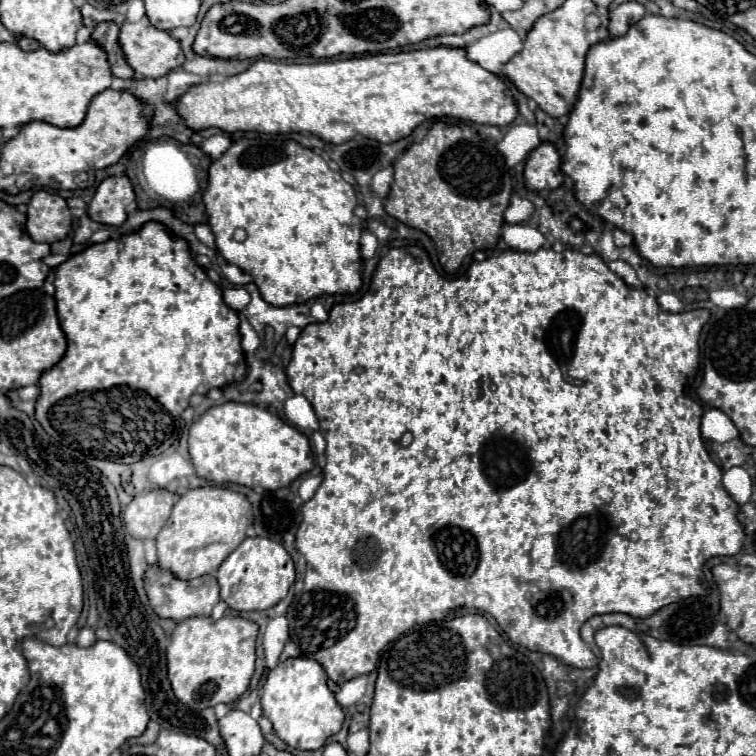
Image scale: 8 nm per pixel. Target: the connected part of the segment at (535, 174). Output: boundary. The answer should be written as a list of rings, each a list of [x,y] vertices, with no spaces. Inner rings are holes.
[[[543,142],[533,154],[529,154],[525,162],[525,186],[527,190],[541,192],[541,190],[555,190],[563,184],[561,172],[561,156],[557,154],[555,146]]]

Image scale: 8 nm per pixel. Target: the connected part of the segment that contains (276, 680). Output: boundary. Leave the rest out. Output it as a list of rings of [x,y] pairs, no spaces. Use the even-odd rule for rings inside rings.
[[[289,658],[269,670],[263,684],[261,708],[271,720],[275,734],[295,750],[323,748],[325,742],[341,730],[345,720],[341,706],[337,706],[333,692],[327,688],[323,666],[311,658]]]

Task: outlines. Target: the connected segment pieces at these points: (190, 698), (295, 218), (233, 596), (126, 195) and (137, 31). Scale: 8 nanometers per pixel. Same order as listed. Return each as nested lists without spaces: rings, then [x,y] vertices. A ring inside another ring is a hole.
[[[225,616],[221,620],[211,618],[187,618],[177,624],[171,634],[171,644],[167,648],[167,678],[171,682],[177,700],[191,710],[205,710],[215,704],[235,702],[247,688],[255,670],[255,640],[257,624],[239,616]]]
[[[257,132],[235,138],[231,148],[209,166],[203,204],[217,250],[229,264],[253,276],[261,296],[269,304],[301,304],[323,294],[353,294],[361,288],[359,238],[363,220],[353,214],[357,206],[355,190],[341,178],[339,170],[331,170],[319,154],[295,140]]]
[[[245,538],[235,552],[231,552],[217,570],[221,586],[221,600],[237,612],[267,610],[283,600],[289,586],[295,582],[295,566],[289,552],[269,538]]]
[[[127,176],[105,178],[93,200],[87,206],[87,214],[93,222],[107,226],[121,226],[127,218],[127,206],[135,200],[133,186]]]
[[[141,18],[139,22],[125,22],[119,28],[119,46],[125,54],[127,64],[131,66],[131,70],[139,76],[145,78],[159,78],[165,76],[169,70],[179,68],[181,62],[185,60],[185,56],[181,54],[181,46],[177,46],[177,40],[165,32],[165,30],[157,30],[155,26],[151,26],[151,22],[147,18]]]

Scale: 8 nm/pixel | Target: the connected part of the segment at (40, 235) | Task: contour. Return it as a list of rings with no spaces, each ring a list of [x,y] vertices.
[[[39,190],[33,194],[27,206],[27,234],[35,242],[53,244],[57,240],[67,238],[73,226],[73,218],[67,202],[59,194],[49,194]]]

